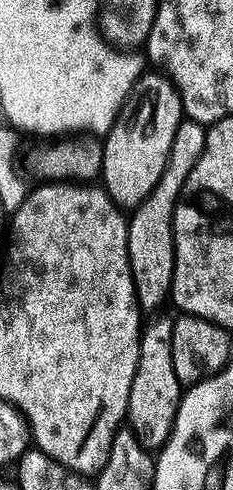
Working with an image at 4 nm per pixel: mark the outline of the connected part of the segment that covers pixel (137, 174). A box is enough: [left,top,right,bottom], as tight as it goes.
[99,71,185,211]

